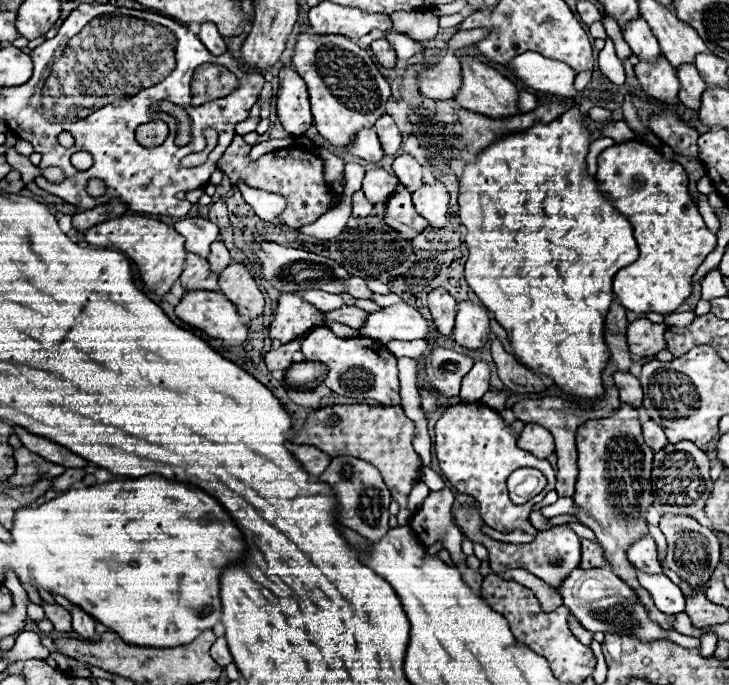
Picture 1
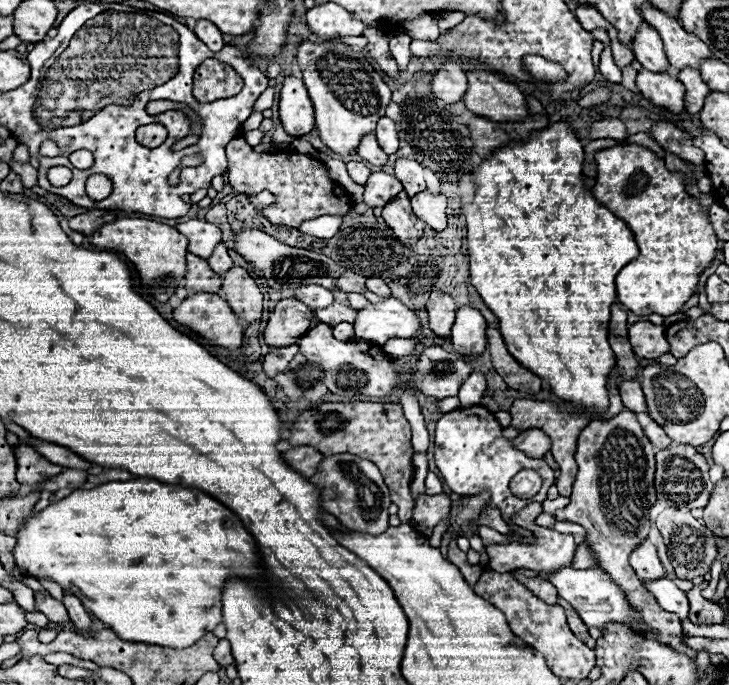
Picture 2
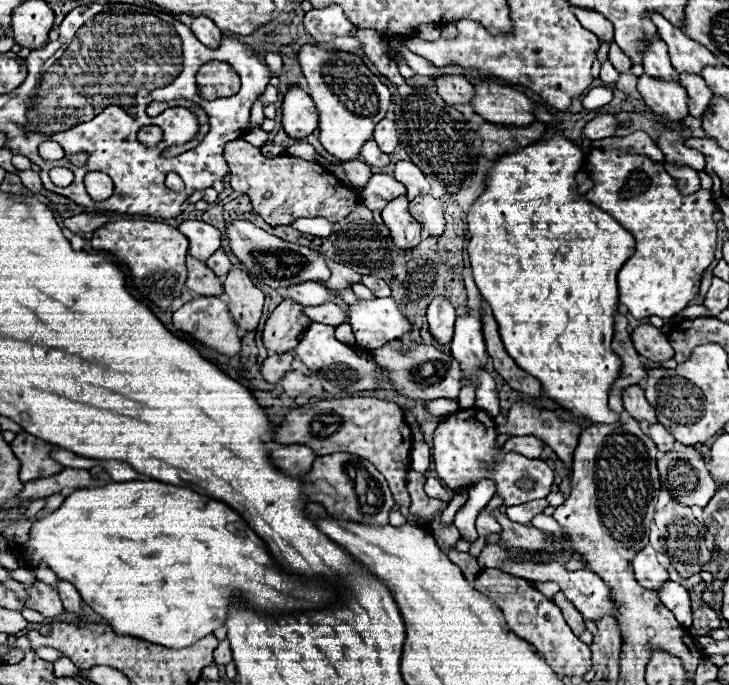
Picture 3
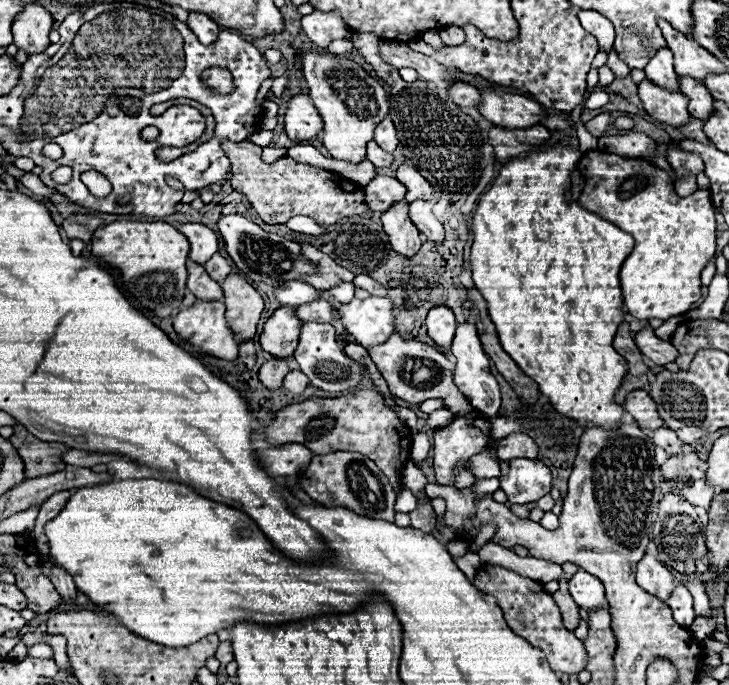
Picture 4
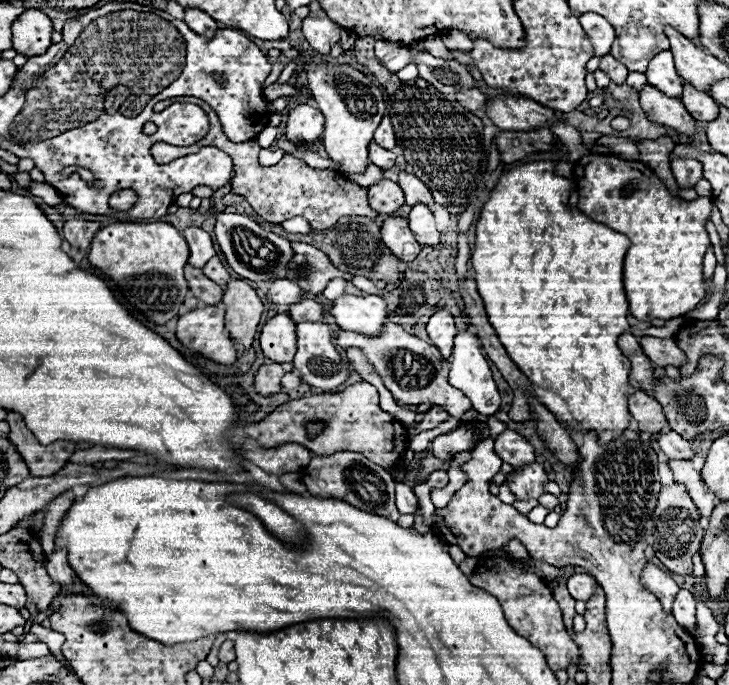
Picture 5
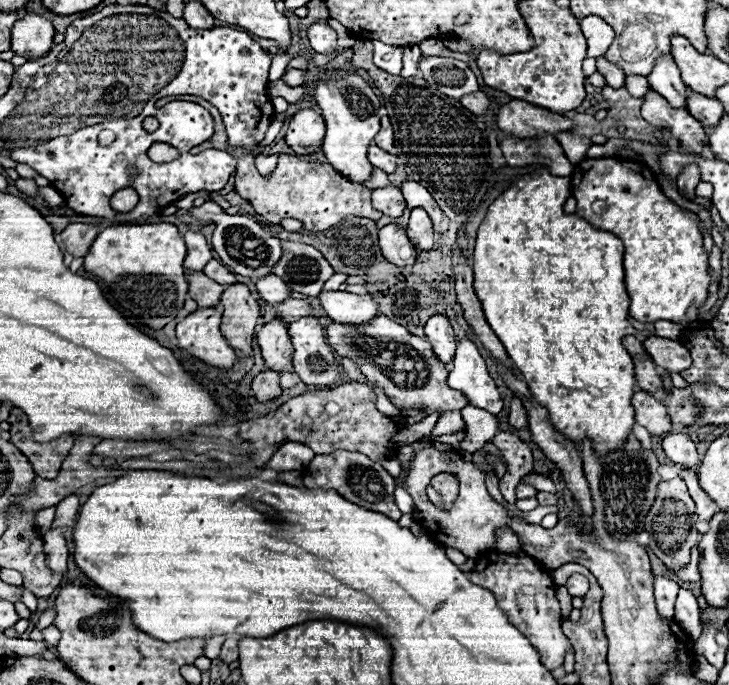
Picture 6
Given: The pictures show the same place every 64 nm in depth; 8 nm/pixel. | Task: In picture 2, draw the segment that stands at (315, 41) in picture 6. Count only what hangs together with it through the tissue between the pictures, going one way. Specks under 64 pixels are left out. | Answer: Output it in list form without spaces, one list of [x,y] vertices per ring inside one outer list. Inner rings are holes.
[[[326,2],[320,6],[314,6],[306,14],[310,32],[324,38],[342,38],[342,36],[362,36],[366,28],[378,28],[382,30],[380,22],[366,24],[352,16],[352,12],[344,10],[342,6],[334,2]]]

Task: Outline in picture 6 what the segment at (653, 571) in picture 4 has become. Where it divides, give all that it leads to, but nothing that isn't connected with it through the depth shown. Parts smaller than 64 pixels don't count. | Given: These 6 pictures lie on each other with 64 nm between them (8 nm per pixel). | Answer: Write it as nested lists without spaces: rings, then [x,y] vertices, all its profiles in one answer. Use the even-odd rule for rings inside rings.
[[[654,576],[654,596],[656,596],[656,604],[658,610],[664,618],[672,618],[674,616],[674,600],[678,594],[680,586],[666,578],[666,576]]]

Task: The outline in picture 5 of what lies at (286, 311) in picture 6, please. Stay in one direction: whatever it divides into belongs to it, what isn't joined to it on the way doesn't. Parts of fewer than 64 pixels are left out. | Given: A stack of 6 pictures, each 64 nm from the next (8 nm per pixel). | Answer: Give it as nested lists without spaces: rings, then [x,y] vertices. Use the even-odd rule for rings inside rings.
[[[306,298],[304,302],[298,302],[296,306],[288,306],[286,308],[290,312],[290,316],[296,320],[296,322],[308,322],[308,320],[316,320],[316,322],[322,322],[326,318],[326,312],[328,312],[328,306],[312,300],[312,298]]]

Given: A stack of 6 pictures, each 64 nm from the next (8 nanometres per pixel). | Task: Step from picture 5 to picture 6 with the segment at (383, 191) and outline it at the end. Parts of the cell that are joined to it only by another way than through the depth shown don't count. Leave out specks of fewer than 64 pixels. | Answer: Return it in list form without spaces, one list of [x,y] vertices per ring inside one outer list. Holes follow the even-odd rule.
[[[388,184],[384,188],[372,190],[372,206],[390,218],[398,218],[404,212],[406,202],[400,188]]]

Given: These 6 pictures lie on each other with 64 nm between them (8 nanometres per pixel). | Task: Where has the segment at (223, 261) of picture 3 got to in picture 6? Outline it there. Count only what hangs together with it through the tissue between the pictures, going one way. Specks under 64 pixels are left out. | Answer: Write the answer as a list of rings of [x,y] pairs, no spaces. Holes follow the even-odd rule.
[[[212,258],[212,260],[204,266],[202,272],[204,272],[208,278],[212,278],[214,282],[222,284],[222,286],[230,286],[232,282],[236,282],[234,274],[232,274],[220,260],[216,260],[216,258]]]

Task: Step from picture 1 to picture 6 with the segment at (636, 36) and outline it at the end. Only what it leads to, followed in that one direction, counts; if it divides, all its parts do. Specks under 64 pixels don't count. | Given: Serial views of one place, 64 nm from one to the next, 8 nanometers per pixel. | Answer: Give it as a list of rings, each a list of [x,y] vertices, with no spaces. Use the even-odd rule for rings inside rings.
[[[664,54],[654,62],[654,68],[648,76],[648,84],[652,90],[656,90],[664,98],[668,98],[668,102],[672,102],[672,106],[684,106],[688,86],[682,82],[678,66],[674,64],[670,54]]]

